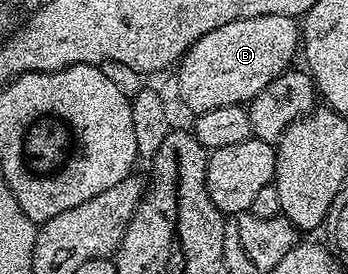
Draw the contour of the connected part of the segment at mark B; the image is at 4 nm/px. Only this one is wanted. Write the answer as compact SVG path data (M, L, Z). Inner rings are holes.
M254 16L246 20L234 20L230 24L222 24L222 28L214 28L214 32L206 32L206 36L202 36L195 44L184 53L184 57L178 62L178 71L176 82L180 85L180 98L186 105L192 109L193 115L201 114L202 112L210 112L210 108L226 108L227 106L244 106L252 101L254 96L258 96L258 92L262 92L262 88L266 88L266 84L270 84L270 80L274 80L283 74L285 70L293 65L292 57L298 54L298 47L302 42L302 30L298 25L296 18L287 18L286 16Z

